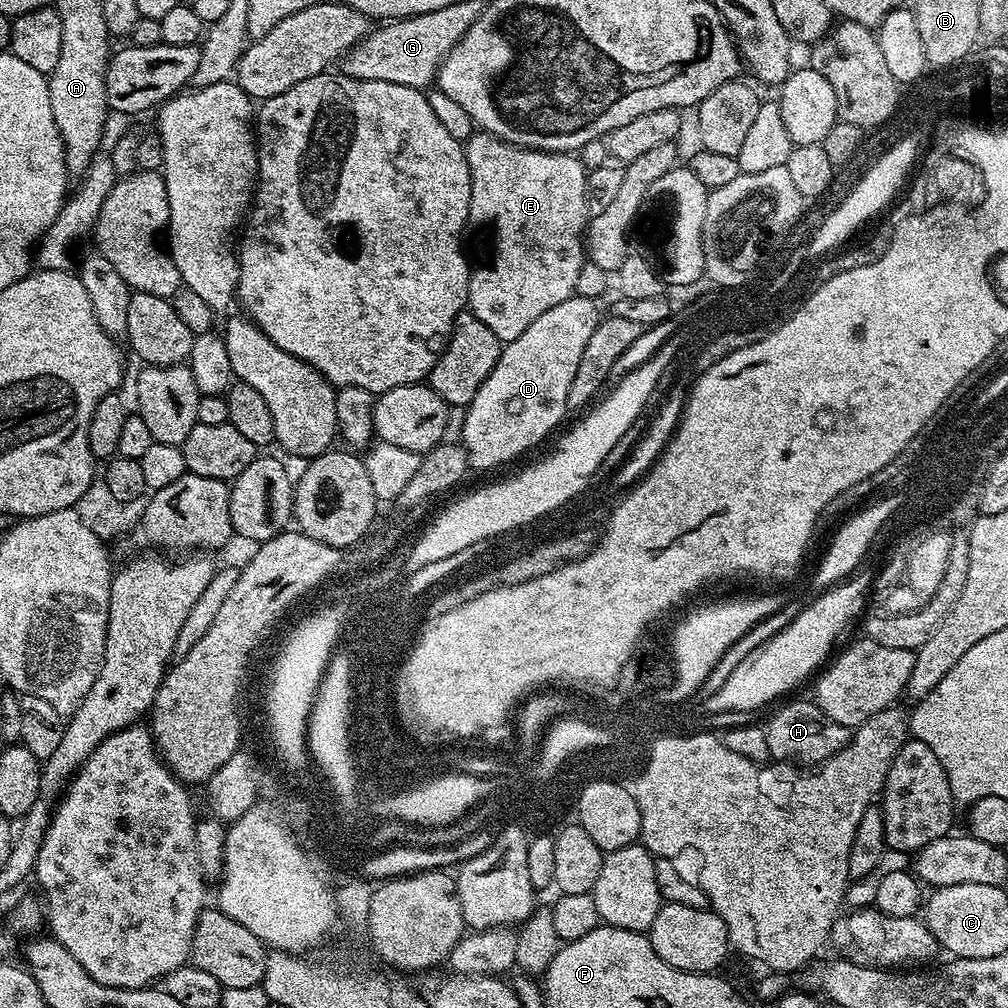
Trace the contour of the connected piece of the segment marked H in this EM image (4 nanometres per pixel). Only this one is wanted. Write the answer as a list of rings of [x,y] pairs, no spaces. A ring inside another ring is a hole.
[[[811,699],[781,703],[764,728],[769,757],[776,762],[795,762],[800,766],[819,766],[842,750],[852,739],[853,729],[834,722]]]

